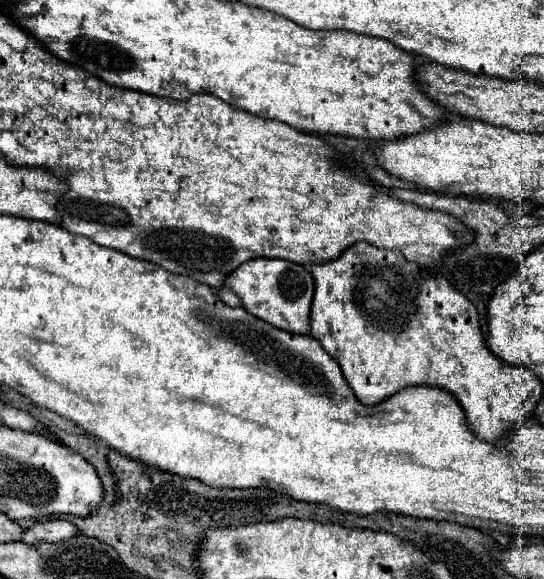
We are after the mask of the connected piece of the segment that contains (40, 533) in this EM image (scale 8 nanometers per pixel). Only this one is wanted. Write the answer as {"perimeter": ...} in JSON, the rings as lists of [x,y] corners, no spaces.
{"perimeter":[[[54,519],[54,521],[46,521],[46,523],[36,523],[32,529],[26,529],[22,541],[24,543],[60,543],[64,539],[76,537],[80,531],[76,531],[76,525],[72,525],[70,521],[62,521],[62,519]]]}

